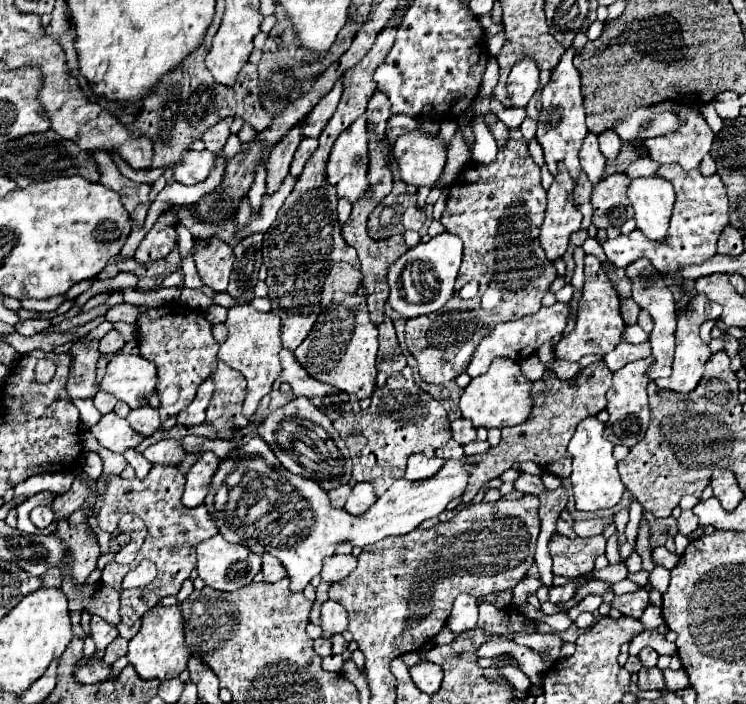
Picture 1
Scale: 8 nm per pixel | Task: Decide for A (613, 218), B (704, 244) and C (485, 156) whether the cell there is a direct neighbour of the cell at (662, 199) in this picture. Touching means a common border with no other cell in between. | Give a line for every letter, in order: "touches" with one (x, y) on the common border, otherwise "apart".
A: touches (629, 199)
B: touches (671, 213)
C: apart

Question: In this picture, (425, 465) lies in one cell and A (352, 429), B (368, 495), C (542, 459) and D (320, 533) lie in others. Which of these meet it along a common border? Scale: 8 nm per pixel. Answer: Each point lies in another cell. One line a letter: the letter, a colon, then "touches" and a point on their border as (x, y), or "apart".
A: touches (406, 462)
B: apart
C: apart
D: touches (427, 477)

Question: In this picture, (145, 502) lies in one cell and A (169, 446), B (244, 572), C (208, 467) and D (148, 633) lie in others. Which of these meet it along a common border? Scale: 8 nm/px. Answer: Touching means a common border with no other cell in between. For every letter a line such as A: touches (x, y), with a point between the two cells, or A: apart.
A: touches (166, 464)
B: touches (198, 544)
C: touches (182, 494)
D: touches (147, 610)

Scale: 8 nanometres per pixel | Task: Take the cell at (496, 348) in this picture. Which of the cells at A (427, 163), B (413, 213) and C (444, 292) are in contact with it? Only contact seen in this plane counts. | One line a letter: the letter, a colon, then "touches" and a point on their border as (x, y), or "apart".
A: apart
B: apart
C: apart

